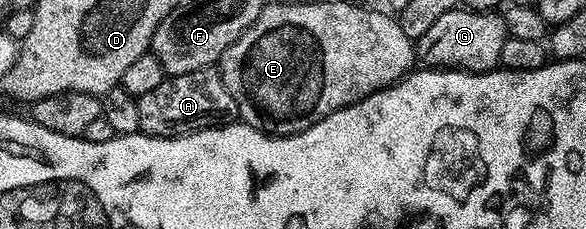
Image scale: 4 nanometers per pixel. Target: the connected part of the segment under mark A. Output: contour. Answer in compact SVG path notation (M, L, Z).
M217 66L196 69L183 75L167 75L156 89L137 96L140 109L139 132L143 135L168 137L169 135L191 135L209 127L227 127L238 119L238 106L228 93Z

